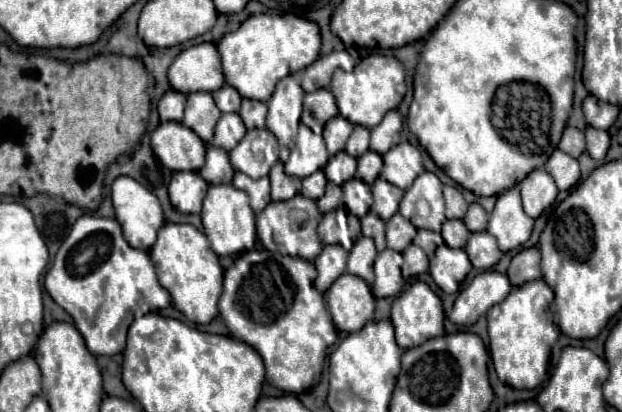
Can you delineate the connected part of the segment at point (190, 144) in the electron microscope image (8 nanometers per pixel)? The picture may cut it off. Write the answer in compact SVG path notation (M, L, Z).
M162 122L152 134L152 150L170 170L200 170L206 144L180 122Z

